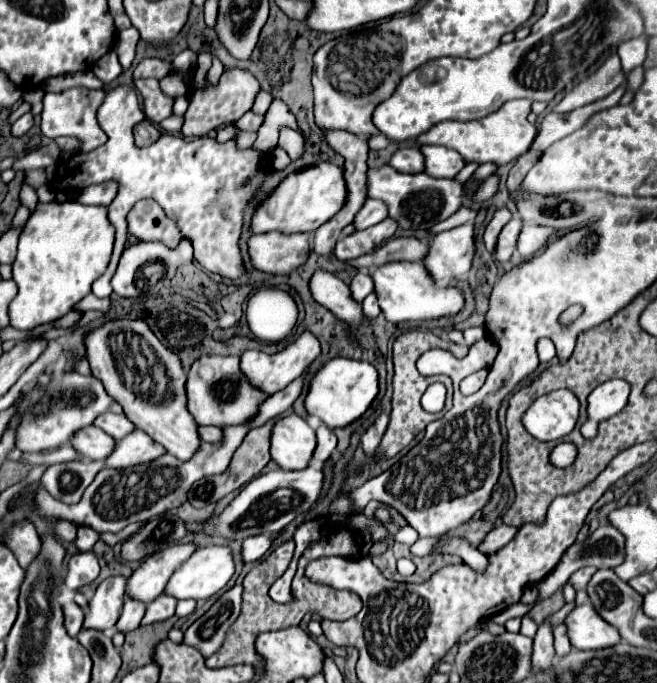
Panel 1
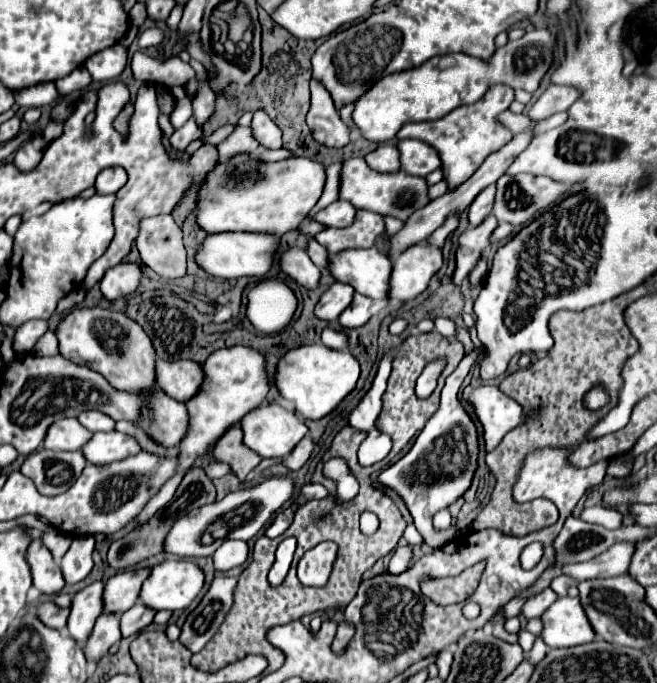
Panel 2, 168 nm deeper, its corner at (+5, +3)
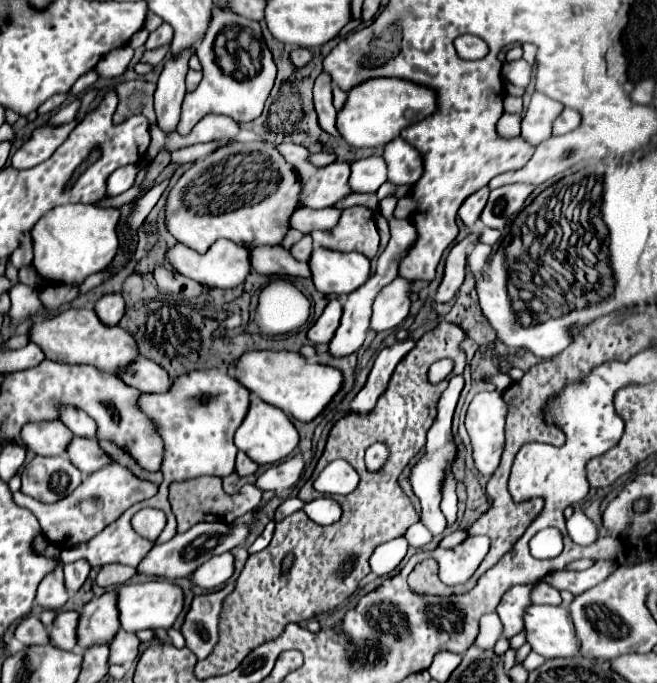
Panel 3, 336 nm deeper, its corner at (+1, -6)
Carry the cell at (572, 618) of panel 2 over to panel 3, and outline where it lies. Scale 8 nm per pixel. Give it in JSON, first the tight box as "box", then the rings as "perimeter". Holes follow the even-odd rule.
{"box":[523,605,579,657],"perimeter":[[[529,605],[523,613],[523,631],[531,651],[553,657],[573,657],[579,641],[571,631],[571,619],[565,607],[551,605]]]}

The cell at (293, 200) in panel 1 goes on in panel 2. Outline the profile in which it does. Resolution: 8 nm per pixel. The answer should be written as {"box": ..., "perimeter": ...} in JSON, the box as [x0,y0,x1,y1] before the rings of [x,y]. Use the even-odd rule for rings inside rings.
{"box":[197,154,325,236],"perimeter":[[[251,154],[235,156],[227,162],[219,162],[217,170],[207,176],[207,182],[199,190],[199,206],[197,206],[197,224],[215,234],[215,232],[229,232],[229,230],[241,230],[241,232],[269,232],[275,236],[283,236],[289,230],[297,230],[299,224],[303,224],[311,212],[311,208],[317,204],[317,200],[323,194],[325,186],[325,166],[315,160],[307,158],[287,158],[281,162],[263,164],[257,162]]]}

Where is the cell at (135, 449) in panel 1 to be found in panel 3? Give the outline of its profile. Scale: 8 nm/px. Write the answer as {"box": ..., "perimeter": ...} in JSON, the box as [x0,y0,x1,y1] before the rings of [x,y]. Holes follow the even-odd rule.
{"box":[67,437,111,475],"perimeter":[[[73,437],[71,443],[67,445],[67,457],[83,475],[91,475],[97,469],[109,465],[111,461],[107,455],[97,445],[97,439],[87,439],[87,437]]]}

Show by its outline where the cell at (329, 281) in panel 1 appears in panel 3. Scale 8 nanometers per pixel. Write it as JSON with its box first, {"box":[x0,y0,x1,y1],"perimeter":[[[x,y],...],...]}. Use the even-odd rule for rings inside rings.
{"box":[249,245,309,277],"perimeter":[[[263,245],[249,249],[249,265],[251,271],[261,275],[295,275],[295,277],[309,277],[307,263],[299,263],[287,255],[287,249],[279,245]]]}

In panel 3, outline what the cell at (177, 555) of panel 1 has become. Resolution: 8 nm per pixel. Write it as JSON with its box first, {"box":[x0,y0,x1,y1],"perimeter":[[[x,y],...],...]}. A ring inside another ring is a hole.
{"box":[77,591,119,649],"perimeter":[[[107,591],[101,597],[91,599],[79,611],[77,623],[77,647],[89,649],[93,645],[109,643],[119,631],[119,611],[115,611],[115,591]]]}

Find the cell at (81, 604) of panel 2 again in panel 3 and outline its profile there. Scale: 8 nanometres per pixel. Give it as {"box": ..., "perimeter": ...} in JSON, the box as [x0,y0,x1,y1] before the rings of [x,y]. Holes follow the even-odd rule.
{"box":[49,611,79,651],"perimeter":[[[61,611],[51,629],[49,629],[49,643],[63,651],[75,651],[75,623],[79,619],[77,611]]]}

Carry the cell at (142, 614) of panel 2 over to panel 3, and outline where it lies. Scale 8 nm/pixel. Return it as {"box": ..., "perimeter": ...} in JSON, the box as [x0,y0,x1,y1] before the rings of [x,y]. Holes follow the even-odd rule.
{"box":[109,631,139,665],"perimeter":[[[119,631],[115,639],[111,641],[111,653],[109,653],[109,665],[127,665],[133,663],[137,657],[139,639],[133,633]]]}

